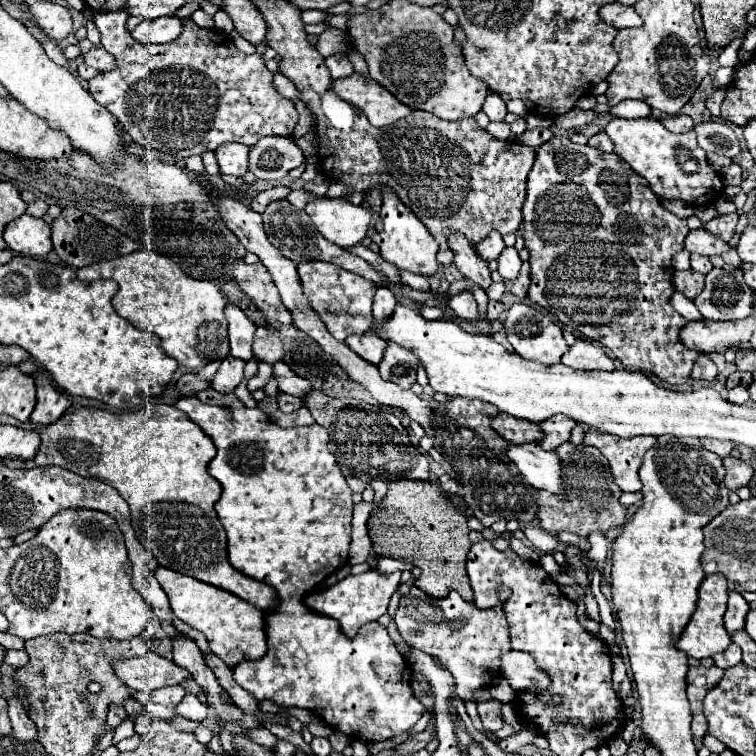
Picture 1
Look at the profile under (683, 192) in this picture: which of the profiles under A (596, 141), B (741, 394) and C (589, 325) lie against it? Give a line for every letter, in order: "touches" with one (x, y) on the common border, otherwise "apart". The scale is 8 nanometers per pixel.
A: touches (611, 140)
B: apart
C: touches (638, 175)

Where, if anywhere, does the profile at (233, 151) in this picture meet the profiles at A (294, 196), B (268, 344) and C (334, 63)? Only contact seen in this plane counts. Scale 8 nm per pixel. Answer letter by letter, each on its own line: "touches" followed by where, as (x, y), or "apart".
A: apart
B: apart
C: apart

